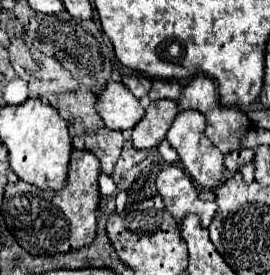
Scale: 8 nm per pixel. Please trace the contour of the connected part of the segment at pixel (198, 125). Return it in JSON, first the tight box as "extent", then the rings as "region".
{"extent":[166,111,224,189],"region":[[[180,111],[178,117],[174,119],[172,127],[168,129],[166,141],[178,151],[180,155],[180,163],[184,167],[184,171],[204,189],[214,189],[216,185],[222,183],[222,175],[224,175],[224,155],[212,145],[212,141],[208,141],[208,137],[204,135],[204,115],[196,113],[196,111]]]}

